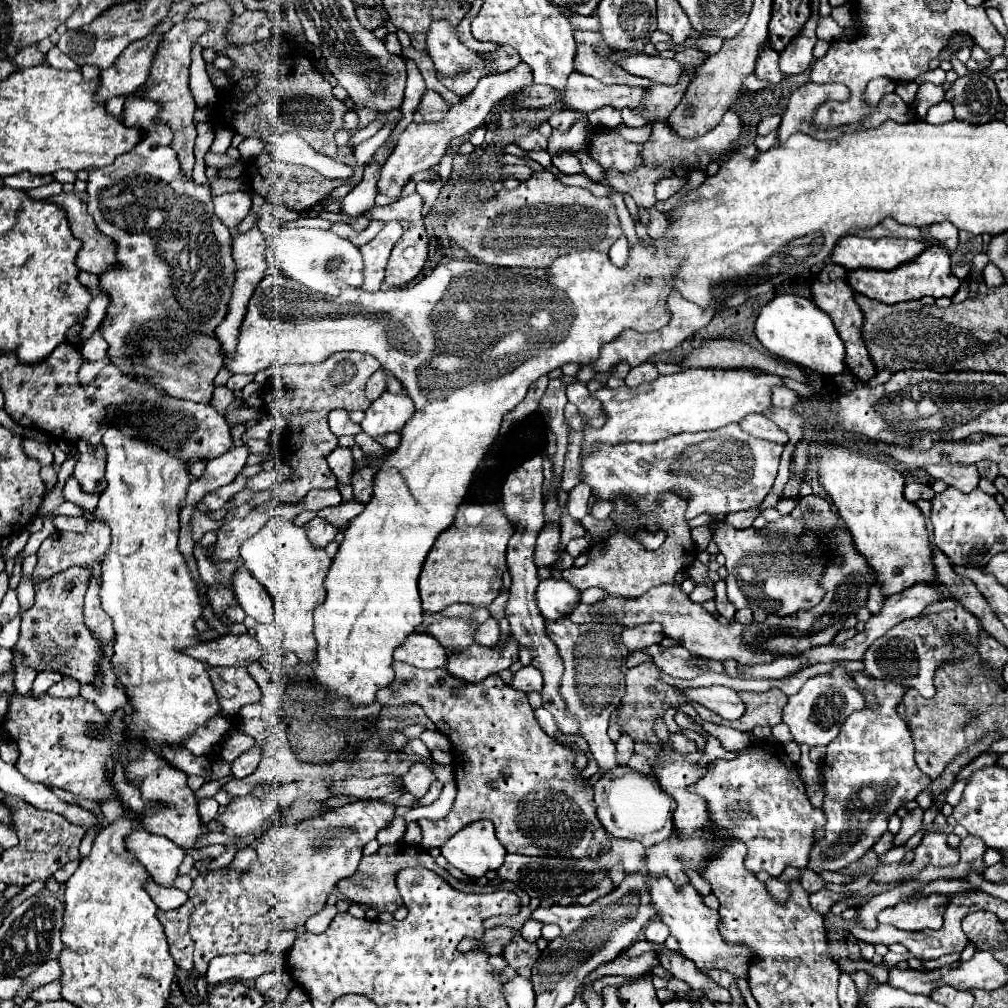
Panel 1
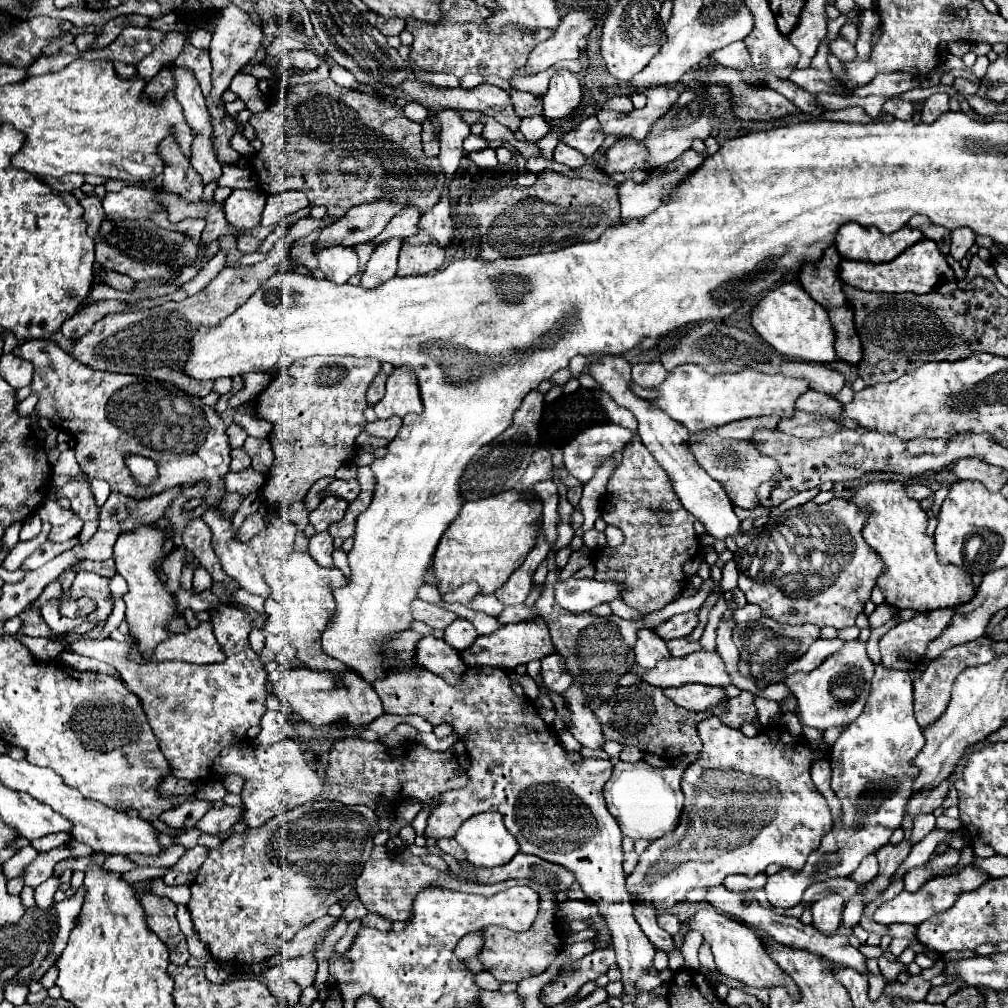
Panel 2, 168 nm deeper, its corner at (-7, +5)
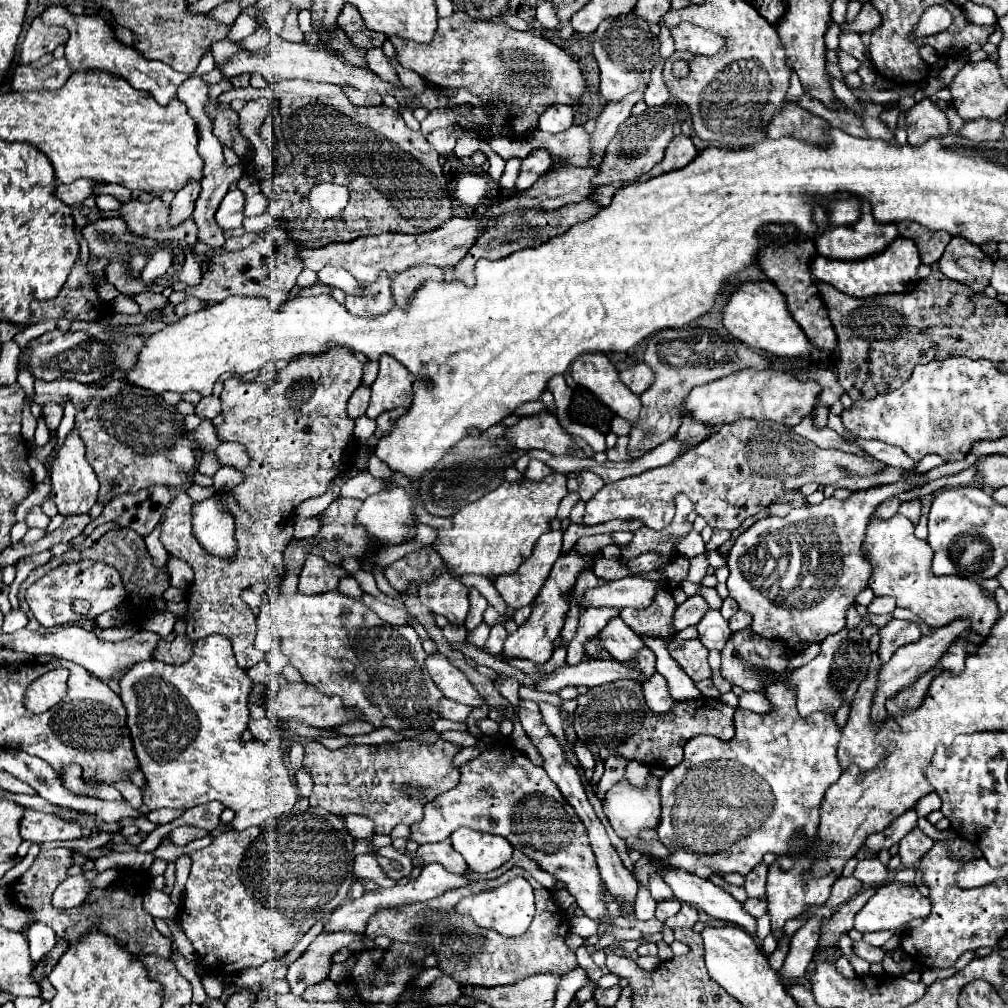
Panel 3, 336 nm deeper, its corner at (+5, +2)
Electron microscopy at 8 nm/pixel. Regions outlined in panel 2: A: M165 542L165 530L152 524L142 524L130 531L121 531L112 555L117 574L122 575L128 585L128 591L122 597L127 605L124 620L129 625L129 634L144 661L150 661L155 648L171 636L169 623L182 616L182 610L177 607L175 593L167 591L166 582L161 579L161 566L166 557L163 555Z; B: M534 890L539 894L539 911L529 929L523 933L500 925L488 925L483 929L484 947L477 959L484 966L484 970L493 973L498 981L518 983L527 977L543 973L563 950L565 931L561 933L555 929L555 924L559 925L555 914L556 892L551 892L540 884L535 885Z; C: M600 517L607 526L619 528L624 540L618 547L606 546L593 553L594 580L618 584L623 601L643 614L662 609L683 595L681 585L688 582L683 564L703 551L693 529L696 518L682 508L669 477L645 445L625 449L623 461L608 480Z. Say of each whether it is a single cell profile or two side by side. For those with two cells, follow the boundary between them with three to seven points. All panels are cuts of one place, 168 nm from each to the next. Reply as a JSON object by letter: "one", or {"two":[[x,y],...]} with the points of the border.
{"A":"one","B":"one","C":"one"}

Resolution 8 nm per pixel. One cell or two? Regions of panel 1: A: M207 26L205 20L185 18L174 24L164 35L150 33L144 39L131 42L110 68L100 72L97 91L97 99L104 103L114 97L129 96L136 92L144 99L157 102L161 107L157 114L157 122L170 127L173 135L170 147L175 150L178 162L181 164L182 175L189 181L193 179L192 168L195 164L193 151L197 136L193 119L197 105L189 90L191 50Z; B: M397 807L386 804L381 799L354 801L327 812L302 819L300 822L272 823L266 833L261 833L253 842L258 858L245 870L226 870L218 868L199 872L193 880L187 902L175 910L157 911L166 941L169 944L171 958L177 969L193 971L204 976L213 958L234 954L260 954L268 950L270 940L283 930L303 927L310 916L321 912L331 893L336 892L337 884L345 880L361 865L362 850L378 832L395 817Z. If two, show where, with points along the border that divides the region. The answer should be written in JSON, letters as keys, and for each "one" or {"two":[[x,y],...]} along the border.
{"A":{"two":[[163,35],[157,43],[145,81],[137,92]]},"B":{"two":[[187,900],[192,904],[187,932],[193,944],[192,965],[194,969]]}}

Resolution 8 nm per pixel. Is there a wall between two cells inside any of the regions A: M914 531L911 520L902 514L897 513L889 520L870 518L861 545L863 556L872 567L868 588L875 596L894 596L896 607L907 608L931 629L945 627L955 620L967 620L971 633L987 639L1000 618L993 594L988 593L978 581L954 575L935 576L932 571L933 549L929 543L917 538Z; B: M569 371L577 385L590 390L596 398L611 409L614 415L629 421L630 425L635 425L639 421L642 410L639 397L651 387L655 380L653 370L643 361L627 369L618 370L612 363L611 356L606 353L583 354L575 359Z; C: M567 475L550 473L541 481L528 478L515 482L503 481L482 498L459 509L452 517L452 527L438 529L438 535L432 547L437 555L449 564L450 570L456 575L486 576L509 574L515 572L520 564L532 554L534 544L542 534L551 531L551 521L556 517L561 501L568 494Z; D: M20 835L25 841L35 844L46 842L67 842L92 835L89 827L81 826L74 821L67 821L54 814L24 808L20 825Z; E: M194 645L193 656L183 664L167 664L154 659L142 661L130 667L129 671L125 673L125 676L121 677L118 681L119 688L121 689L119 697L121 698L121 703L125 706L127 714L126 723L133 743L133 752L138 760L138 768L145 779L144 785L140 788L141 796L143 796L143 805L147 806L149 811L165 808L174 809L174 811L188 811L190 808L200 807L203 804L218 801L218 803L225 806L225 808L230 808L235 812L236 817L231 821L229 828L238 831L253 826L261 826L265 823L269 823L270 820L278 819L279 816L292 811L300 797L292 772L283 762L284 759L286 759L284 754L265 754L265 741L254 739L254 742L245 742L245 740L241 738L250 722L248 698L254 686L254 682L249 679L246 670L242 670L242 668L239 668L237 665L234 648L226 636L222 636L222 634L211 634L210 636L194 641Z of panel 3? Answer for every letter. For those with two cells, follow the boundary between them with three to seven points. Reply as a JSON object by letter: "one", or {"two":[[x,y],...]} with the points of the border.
{"A":"one","B":{"two":[[620,370],[619,378],[639,396]]},"C":"one","D":"one","E":"one"}

